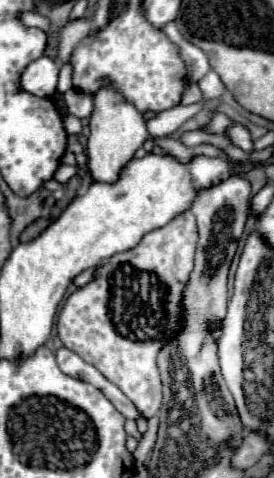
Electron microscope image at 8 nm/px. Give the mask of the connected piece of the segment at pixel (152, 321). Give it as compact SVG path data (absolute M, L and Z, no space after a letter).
M183 212L167 226L145 234L135 248L97 266L93 280L65 300L61 318L57 318L57 334L63 346L95 364L135 404L143 418L151 418L161 406L163 384L157 354L183 326L183 288L193 272L195 246L195 216Z

